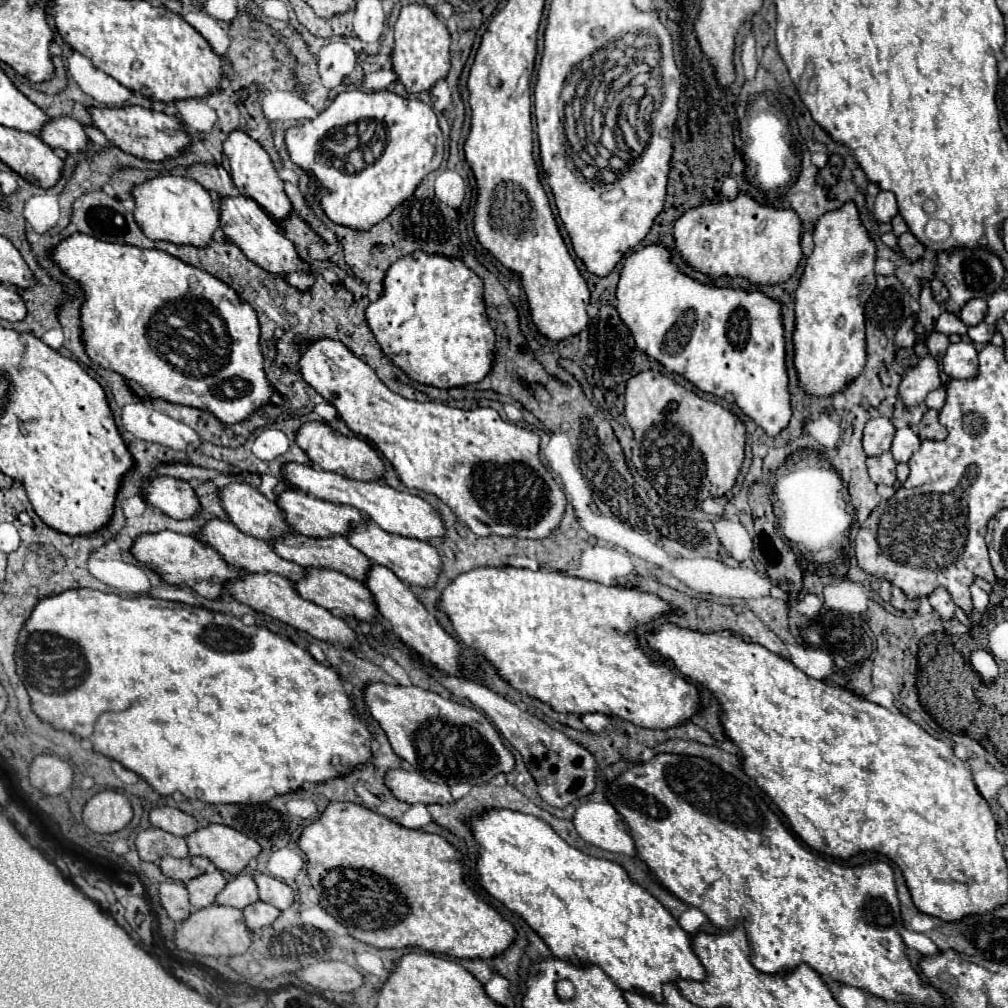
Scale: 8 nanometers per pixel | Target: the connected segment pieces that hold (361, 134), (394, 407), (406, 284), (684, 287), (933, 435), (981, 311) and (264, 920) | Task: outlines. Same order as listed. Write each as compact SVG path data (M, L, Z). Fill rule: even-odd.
M345 91L319 113L319 117L291 127L285 133L291 161L307 171L323 187L321 207L333 223L351 229L369 229L383 221L397 205L413 195L421 179L439 169L443 159L443 135L433 109L419 99L405 99L391 91Z
M323 339L307 345L299 367L303 379L337 409L347 427L375 443L385 459L391 461L405 487L415 487L441 499L475 535L545 539L559 529L567 499L539 459L541 437L537 433L503 421L495 409L463 411L435 401L409 401L389 391L375 371L357 359L345 345L341 345L341 341Z
M411 253L409 257L397 259L385 275L381 297L369 305L365 317L383 353L411 379L423 385L431 385L437 389L463 387L481 381L491 371L497 335L487 319L483 281L459 259L427 253Z
M647 245L641 249L635 249L623 263L619 285L617 285L617 311L621 321L629 327L633 333L633 339L641 351L645 351L651 359L659 361L665 365L669 371L683 375L687 381L697 385L701 391L711 393L711 395L727 395L731 393L735 397L735 403L743 409L745 415L749 415L767 435L777 435L783 427L787 427L791 419L791 391L789 391L789 375L787 375L787 365L785 365L785 327L783 327L783 311L781 303L771 299L769 295L761 291L743 291L743 289L733 289L733 287L719 287L713 283L699 283L679 271L679 267L671 261L671 251L665 245Z
M929 409L923 415L919 423L919 437L921 439L945 439L947 437L947 429L939 423L935 409Z
M979 297L967 301L959 313L959 317L965 325L979 325L985 315L987 315L987 301L979 299Z
M257 901L253 905L247 905L243 909L245 913L245 921L249 925L251 931L257 931L261 927L267 927L267 925L273 925L275 919L281 915L281 911L269 903L263 903L263 901Z

